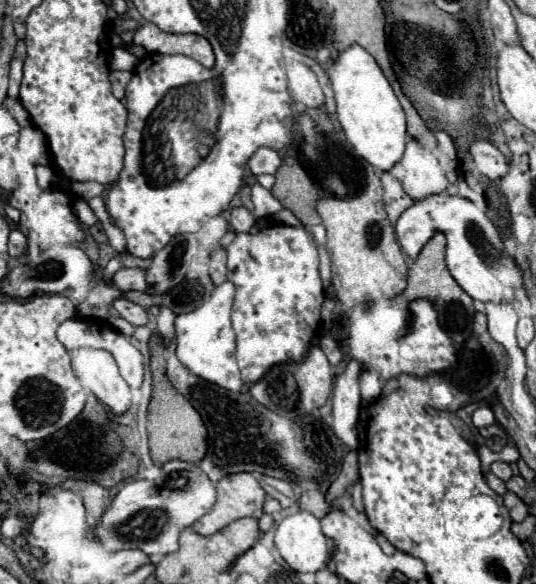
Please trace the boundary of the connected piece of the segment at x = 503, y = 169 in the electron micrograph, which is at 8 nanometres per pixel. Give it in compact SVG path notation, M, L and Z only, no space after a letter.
M486 140L472 142L470 154L476 162L476 168L490 180L498 180L500 176L504 176L508 172L508 164L506 164L504 154Z

